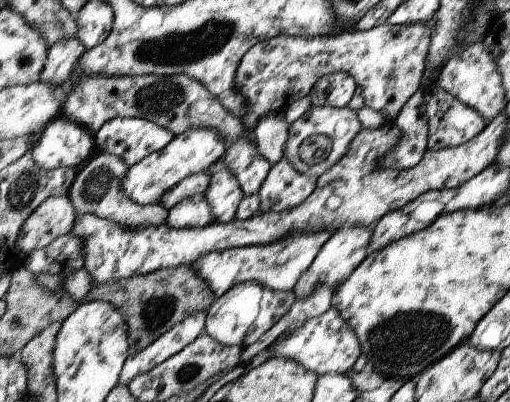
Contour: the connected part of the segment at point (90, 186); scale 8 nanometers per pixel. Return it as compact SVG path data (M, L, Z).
M100 152L97 157L93 157L77 173L71 189L68 191L68 198L71 200L75 211L78 215L85 213L93 213L100 218L107 218L113 223L119 223L123 227L129 229L141 229L141 227L157 227L157 225L165 225L168 216L168 209L165 209L161 204L156 205L139 205L132 199L129 199L123 191L121 181L127 175L128 165L121 157L115 157L110 153Z

